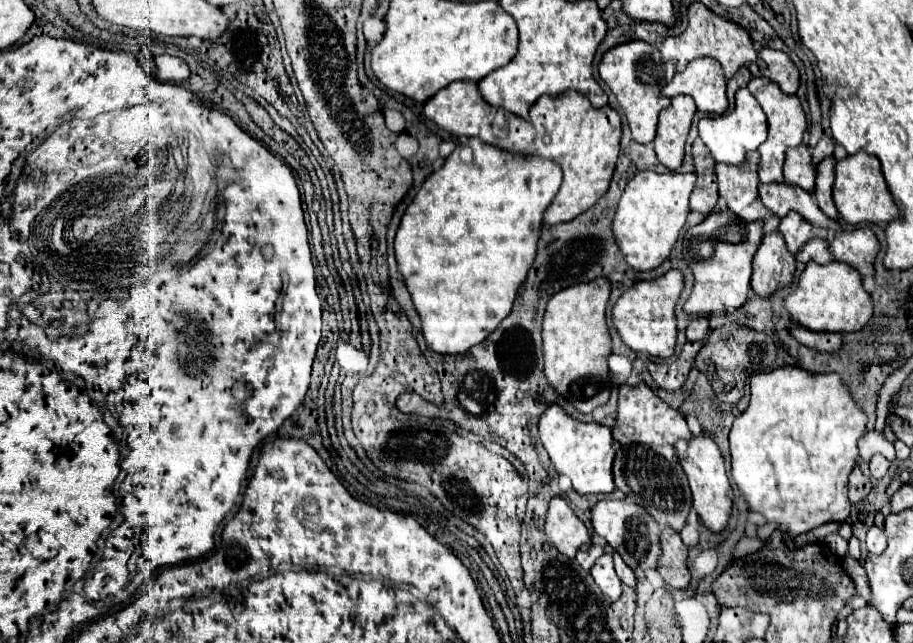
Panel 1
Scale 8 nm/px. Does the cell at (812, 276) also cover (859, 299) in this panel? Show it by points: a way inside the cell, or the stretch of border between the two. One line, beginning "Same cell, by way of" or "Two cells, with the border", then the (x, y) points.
Same cell, by way of (836, 286)

